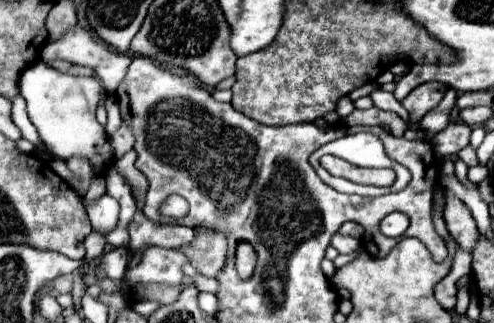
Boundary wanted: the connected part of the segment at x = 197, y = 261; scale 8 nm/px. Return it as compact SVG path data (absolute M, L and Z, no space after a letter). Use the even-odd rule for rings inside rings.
M194 228L194 230L196 240L180 250L190 258L192 266L198 268L204 276L216 278L226 260L226 238L224 234L206 228Z

